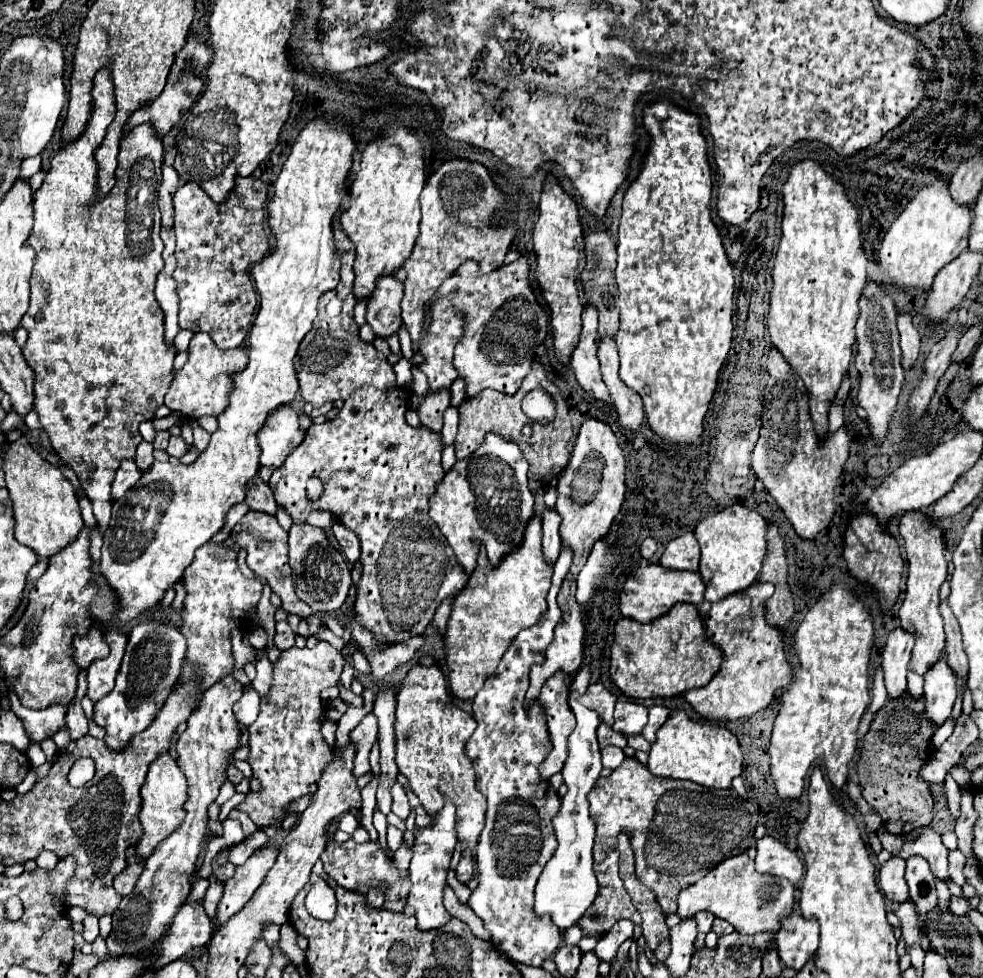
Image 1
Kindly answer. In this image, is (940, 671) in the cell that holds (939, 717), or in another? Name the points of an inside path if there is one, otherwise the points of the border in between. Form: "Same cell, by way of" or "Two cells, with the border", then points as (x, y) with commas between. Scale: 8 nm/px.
Same cell, by way of (947, 694)

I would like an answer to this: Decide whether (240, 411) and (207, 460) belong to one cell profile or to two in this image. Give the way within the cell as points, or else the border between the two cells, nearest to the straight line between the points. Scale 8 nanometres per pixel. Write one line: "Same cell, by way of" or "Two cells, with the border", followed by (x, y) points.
Same cell, by way of (214, 452)

